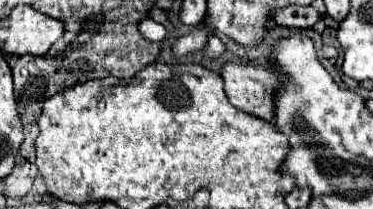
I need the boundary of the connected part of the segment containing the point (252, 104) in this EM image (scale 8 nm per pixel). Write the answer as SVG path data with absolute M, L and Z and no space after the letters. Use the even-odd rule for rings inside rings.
M224 63L220 77L224 79L226 97L236 109L272 121L274 89L280 79L278 73L254 65Z

